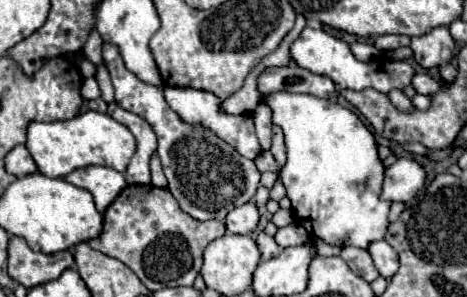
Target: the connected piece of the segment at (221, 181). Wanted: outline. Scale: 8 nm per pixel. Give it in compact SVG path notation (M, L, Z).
M111 43L103 45L103 63L115 87L115 103L143 117L153 127L159 141L157 155L161 157L163 171L169 181L169 191L173 193L173 197L177 199L179 207L185 213L199 221L207 219L223 221L231 209L253 199L259 187L261 173L251 159L239 155L233 147L229 147L211 131L183 123L181 117L169 109L163 97L163 87L143 83L135 73L131 73L123 65L117 47L113 47Z

